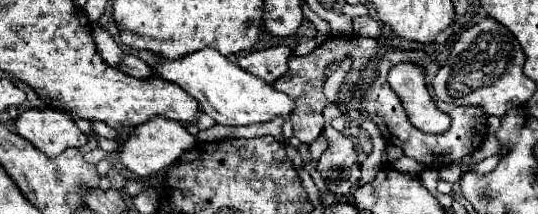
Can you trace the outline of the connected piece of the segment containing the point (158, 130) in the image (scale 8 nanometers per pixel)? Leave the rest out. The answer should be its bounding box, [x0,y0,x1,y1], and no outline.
[121,118,197,178]

